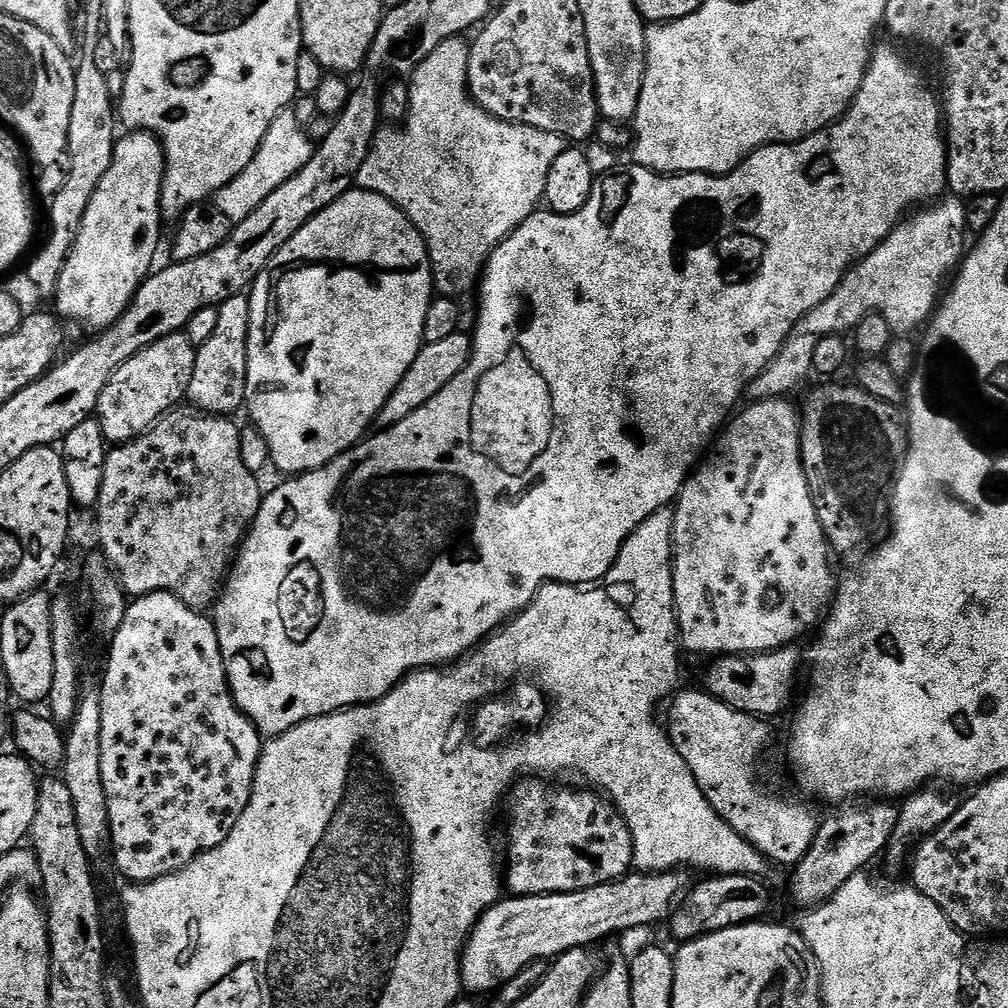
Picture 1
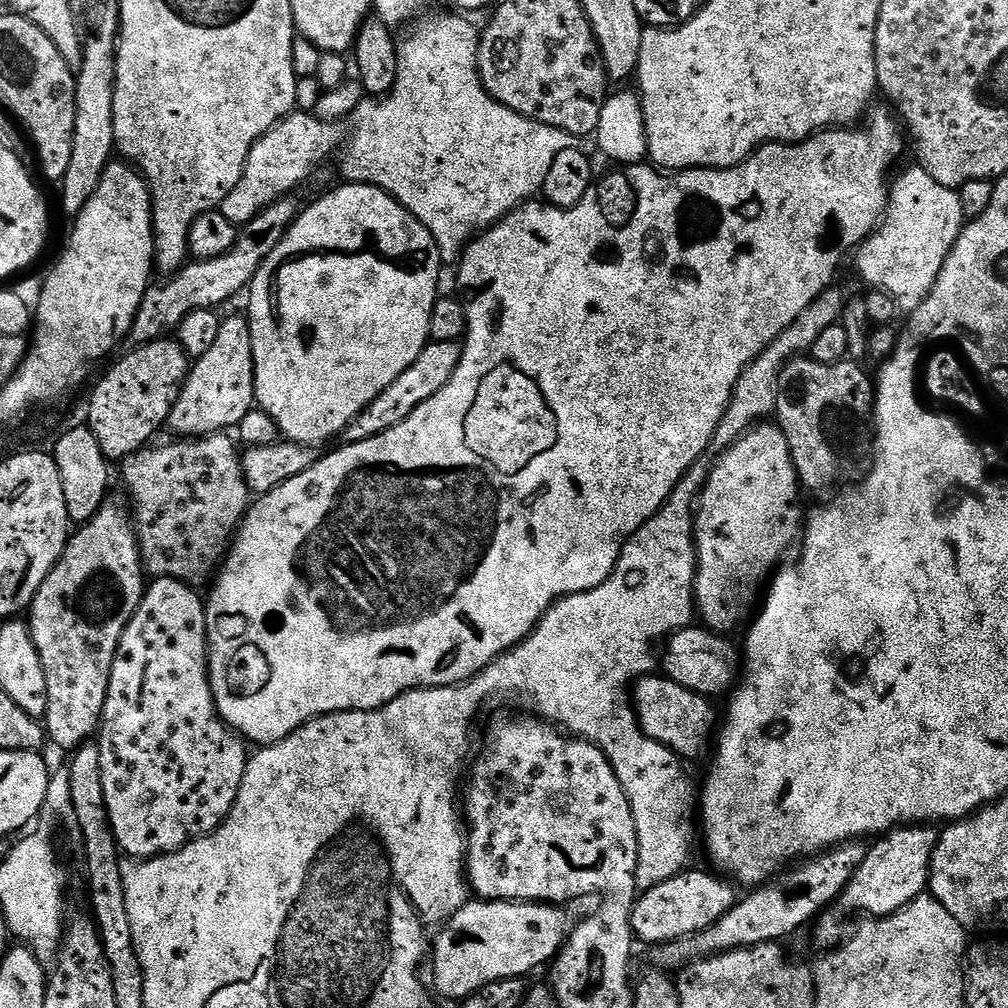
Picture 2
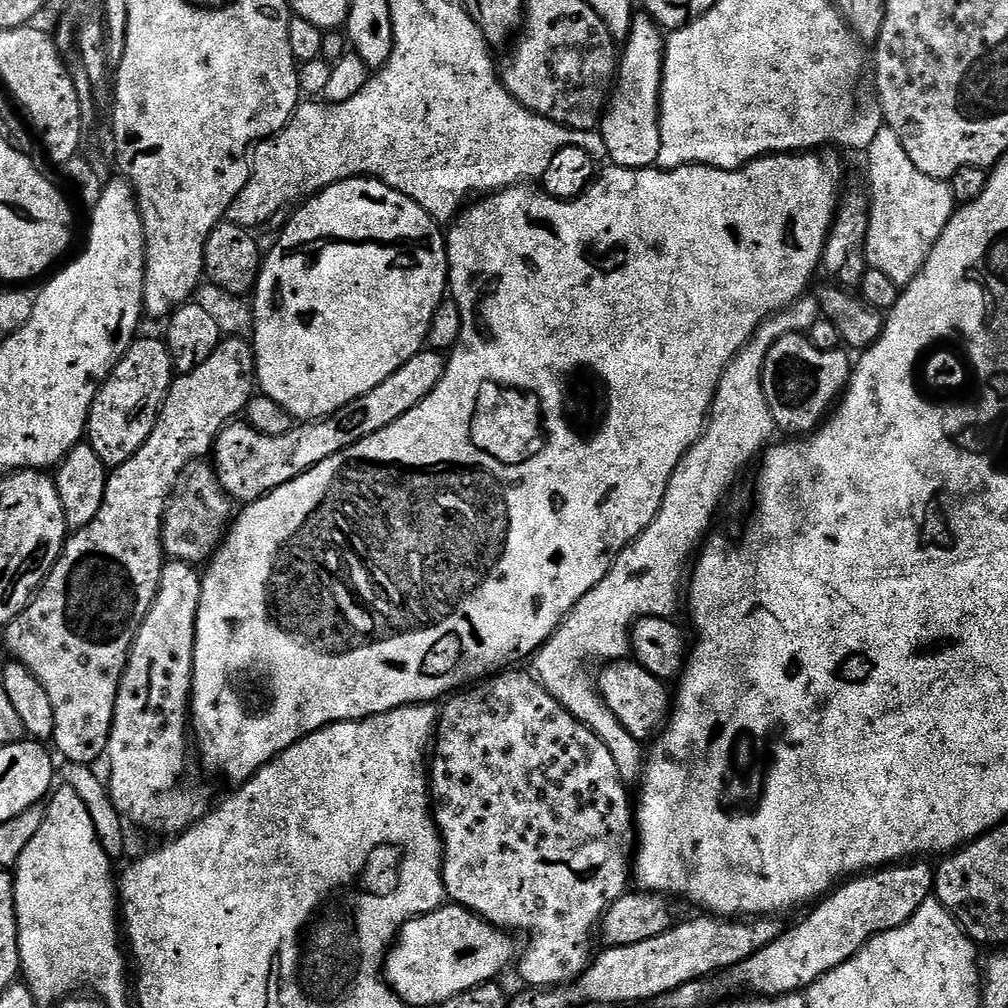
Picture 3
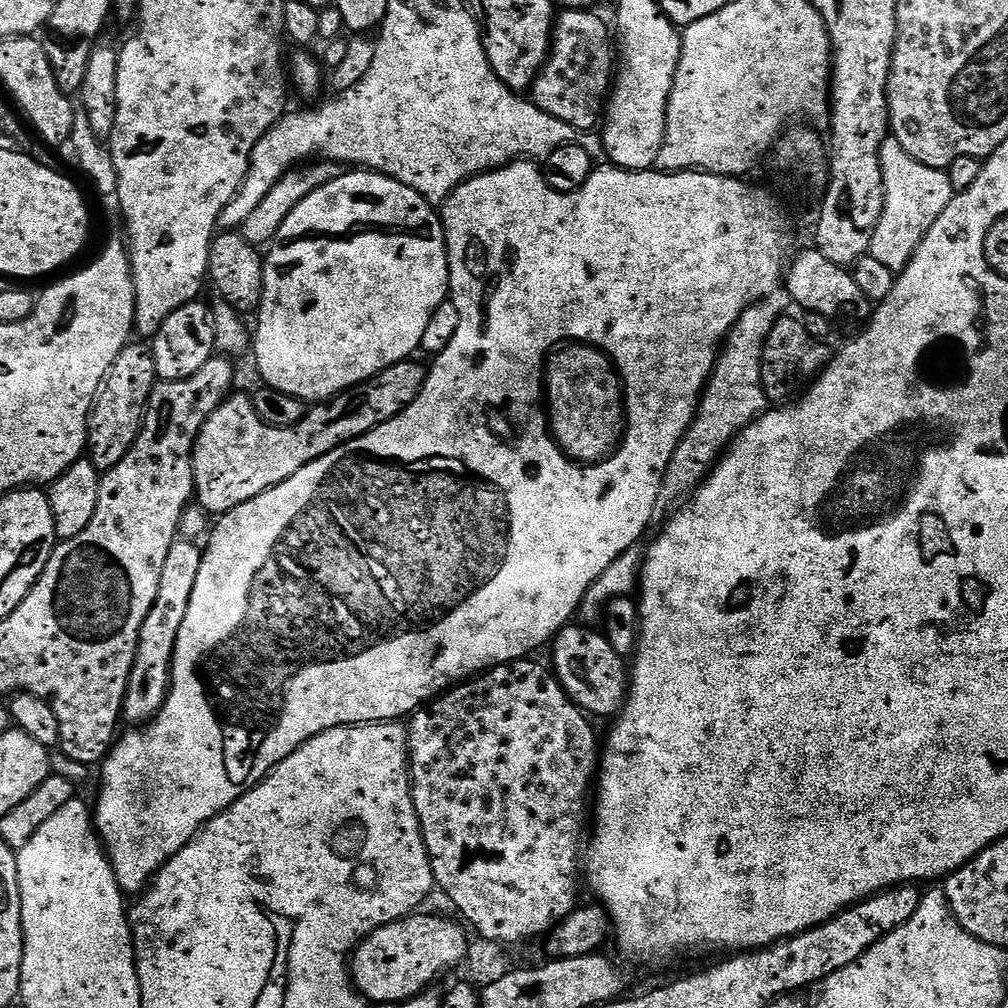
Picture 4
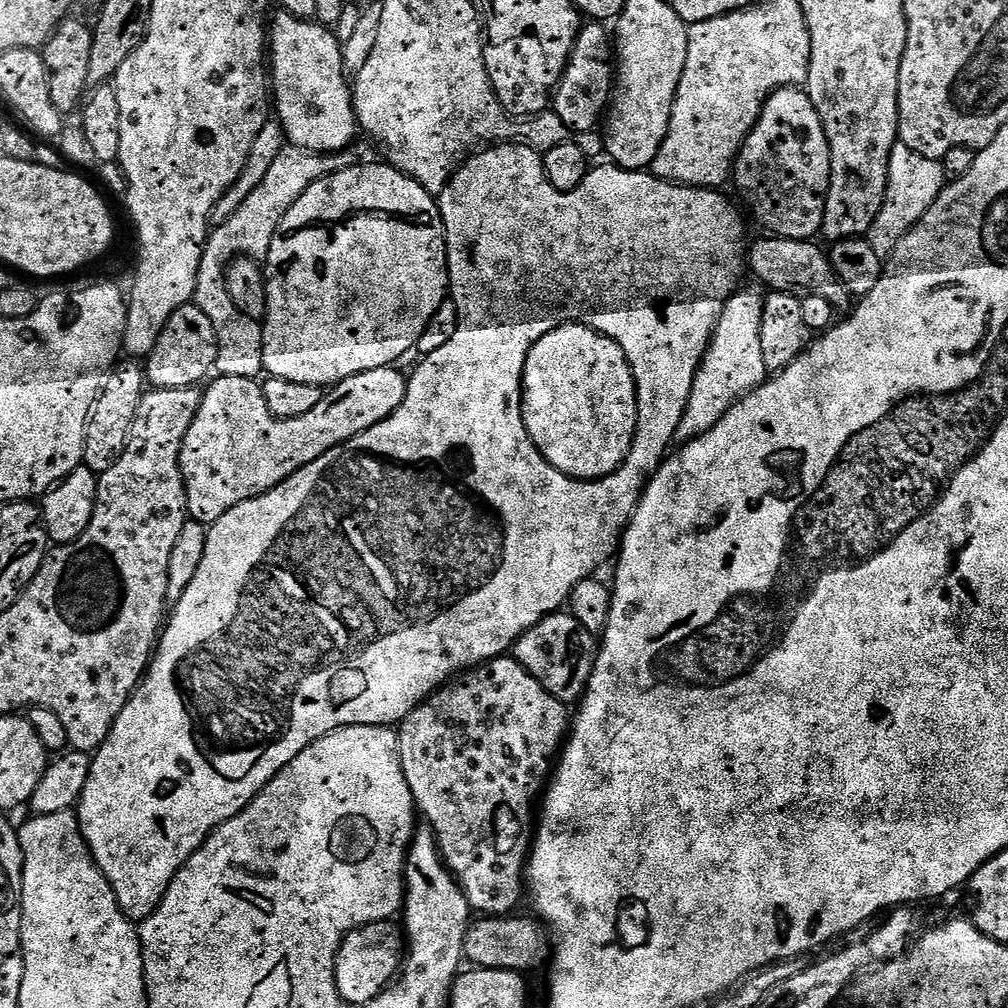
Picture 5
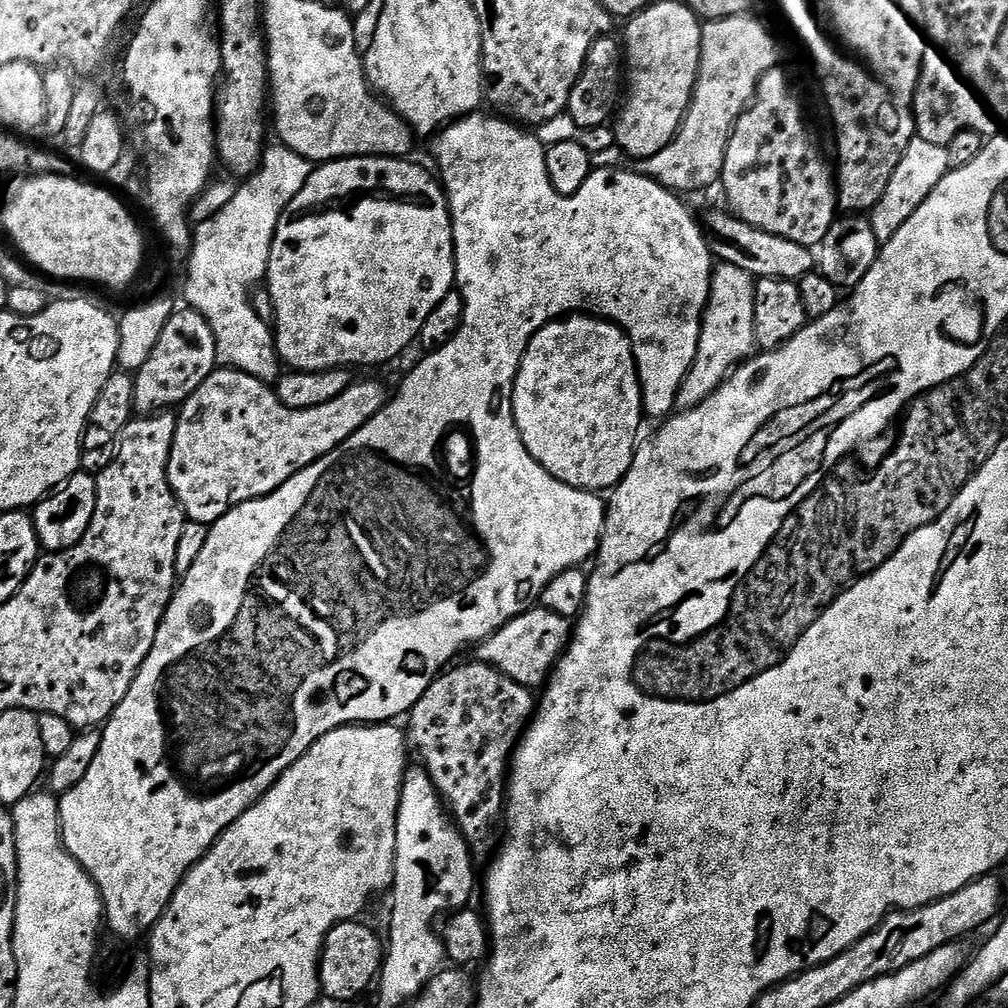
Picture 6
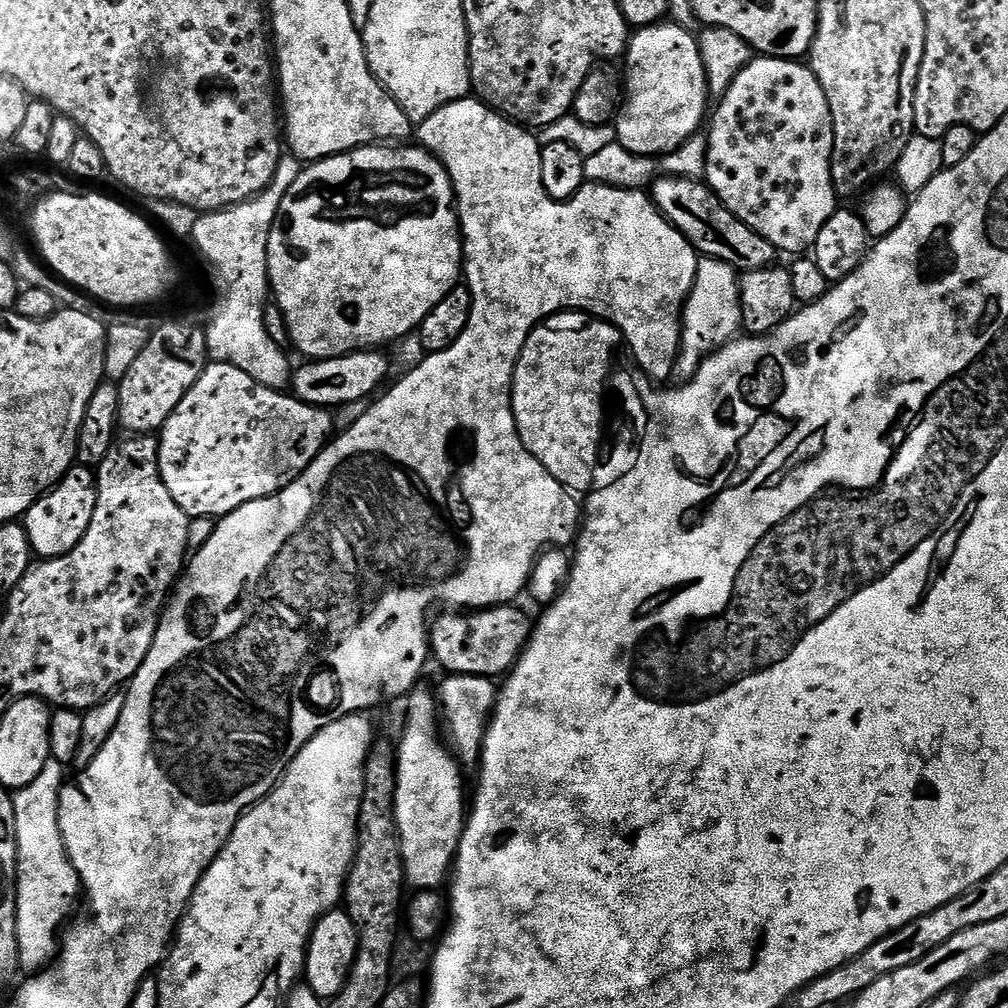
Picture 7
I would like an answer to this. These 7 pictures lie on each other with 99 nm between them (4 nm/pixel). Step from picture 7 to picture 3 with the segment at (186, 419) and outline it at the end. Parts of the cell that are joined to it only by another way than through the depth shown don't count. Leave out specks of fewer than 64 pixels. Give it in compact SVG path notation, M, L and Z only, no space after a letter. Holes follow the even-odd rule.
M422 350L410 362L406 362L382 386L374 386L370 394L362 394L354 402L342 406L332 416L315 422L304 422L293 426L281 436L267 436L254 430L247 422L233 422L216 436L214 445L214 467L216 477L225 494L233 501L251 502L260 500L278 486L309 472L318 462L346 450L354 442L374 435L378 430L390 426L402 414L414 410L438 386L444 373L446 360L441 353Z

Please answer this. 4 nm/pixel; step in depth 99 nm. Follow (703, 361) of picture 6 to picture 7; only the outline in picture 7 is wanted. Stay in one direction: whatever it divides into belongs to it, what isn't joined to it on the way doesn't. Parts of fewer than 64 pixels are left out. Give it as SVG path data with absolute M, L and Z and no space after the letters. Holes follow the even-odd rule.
M701 258L694 286L680 317L680 353L674 362L672 380L677 385L689 384L706 357L711 356L717 348L737 339L743 328L740 284L736 269L721 260Z

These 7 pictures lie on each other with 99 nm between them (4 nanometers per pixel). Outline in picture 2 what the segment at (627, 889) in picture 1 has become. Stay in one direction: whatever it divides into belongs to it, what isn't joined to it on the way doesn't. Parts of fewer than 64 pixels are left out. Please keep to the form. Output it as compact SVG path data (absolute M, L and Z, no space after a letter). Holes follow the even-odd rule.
M469 899L430 944L432 984L437 997L463 1002L499 980L519 980L535 968L551 965L574 927L569 909L554 904Z

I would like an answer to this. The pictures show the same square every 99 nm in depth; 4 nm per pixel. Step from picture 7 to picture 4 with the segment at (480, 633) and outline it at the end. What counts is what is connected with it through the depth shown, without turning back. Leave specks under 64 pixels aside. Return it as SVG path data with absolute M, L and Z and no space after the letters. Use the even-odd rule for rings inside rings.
M569 626L564 628L551 641L550 649L552 648L553 664L551 664L551 667L554 669L554 675L560 681L560 685L562 685L564 691L567 692L568 697L589 717L615 717L620 709L624 707L625 700L628 699L628 685L630 683L629 665L626 663L625 657L620 656L618 650L614 650L614 646L603 631L597 630L595 632L592 629L595 627L592 626L584 626L588 628L576 627Z

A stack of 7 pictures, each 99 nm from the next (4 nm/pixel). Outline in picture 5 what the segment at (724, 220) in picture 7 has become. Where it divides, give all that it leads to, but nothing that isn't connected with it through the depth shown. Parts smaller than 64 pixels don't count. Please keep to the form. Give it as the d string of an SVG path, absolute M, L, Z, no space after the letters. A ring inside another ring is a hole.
M769 235L768 240L760 240L751 245L746 256L746 264L757 281L765 289L773 292L791 292L793 294L811 294L831 300L840 306L850 300L844 285L836 279L832 271L832 262L827 251L824 252L812 240L787 240L781 236Z

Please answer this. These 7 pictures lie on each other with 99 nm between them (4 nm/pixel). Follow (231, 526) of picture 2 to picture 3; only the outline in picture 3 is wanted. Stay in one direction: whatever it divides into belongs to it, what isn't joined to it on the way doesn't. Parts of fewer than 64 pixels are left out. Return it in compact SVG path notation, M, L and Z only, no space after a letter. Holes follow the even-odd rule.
M193 462L184 467L172 493L172 499L164 510L164 527L160 529L165 557L193 566L211 561L217 548L223 544L234 516L233 501L218 482L215 467L211 463L204 463L208 462Z

